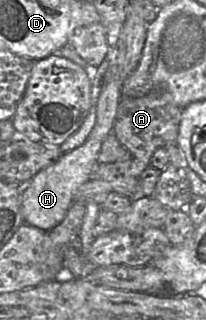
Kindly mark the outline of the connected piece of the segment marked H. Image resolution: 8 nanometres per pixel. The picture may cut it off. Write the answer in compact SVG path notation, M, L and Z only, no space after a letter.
M116 46L108 51L109 67L103 79L101 94L97 104L96 122L86 142L64 153L53 165L39 171L22 188L22 216L24 223L49 232L65 218L69 207L74 202L78 189L89 181L99 165L98 156L104 140L113 133L117 110L122 98L121 76L117 69Z

